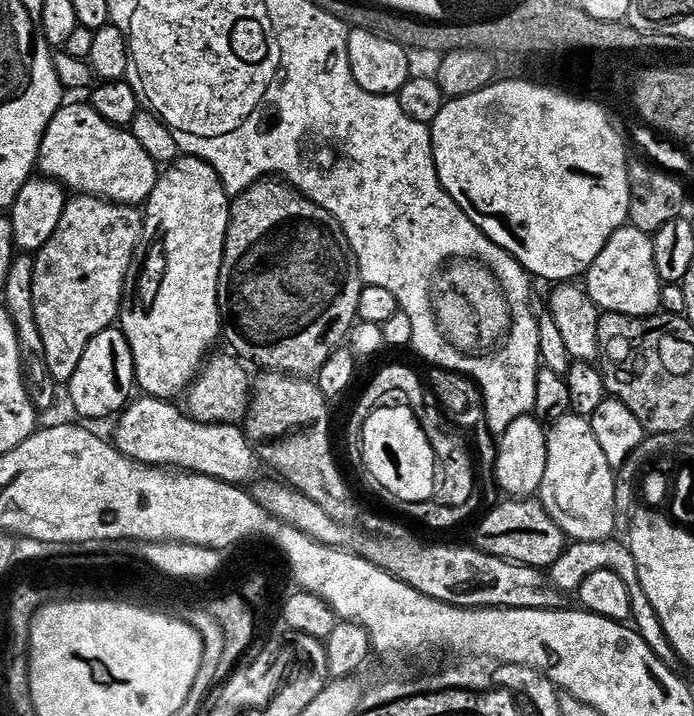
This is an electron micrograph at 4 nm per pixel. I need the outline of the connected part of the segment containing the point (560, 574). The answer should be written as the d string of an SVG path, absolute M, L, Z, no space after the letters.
M618 540L600 541L598 543L575 541L546 570L546 580L557 593L559 593L558 591L575 593L581 582L598 569L610 569L610 571L618 573L621 580L623 580L623 584L628 587L628 594L631 596L631 619L633 621L637 620L635 623L640 635L647 640L653 639L652 636L659 637L661 635L660 622L654 616L653 607L650 606L649 599L646 598L645 591L640 586L634 556L630 554L625 543L621 541L618 543Z

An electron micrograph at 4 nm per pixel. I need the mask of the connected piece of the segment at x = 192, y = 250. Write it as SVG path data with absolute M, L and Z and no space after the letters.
M181 155L172 161L159 173L156 185L146 201L148 216L143 217L142 232L148 235L148 241L144 244L144 273L140 276L140 285L135 288L132 282L125 283L122 289L122 307L118 317L118 328L123 332L128 340L130 357L133 360L133 370L135 372L135 387L140 388L141 393L152 398L172 398L172 395L183 389L193 377L195 366L201 363L200 354L207 348L215 336L219 337L222 332L222 321L220 318L220 300L216 297L216 287L220 281L220 263L224 257L224 243L228 233L228 223L230 222L230 197L224 190L224 183L218 178L218 174L204 160L199 160L196 156Z

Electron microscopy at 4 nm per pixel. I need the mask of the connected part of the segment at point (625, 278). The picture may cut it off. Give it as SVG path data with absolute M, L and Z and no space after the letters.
M631 226L617 228L606 246L594 258L586 273L588 297L601 313L617 312L623 316L654 316L661 311L662 282L654 270L652 236Z

